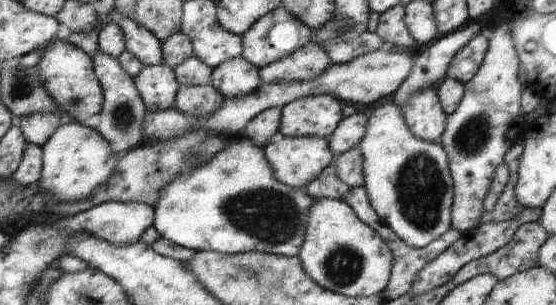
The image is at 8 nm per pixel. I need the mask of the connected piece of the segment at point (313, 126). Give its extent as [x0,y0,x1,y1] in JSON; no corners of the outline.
[279,94,344,140]

